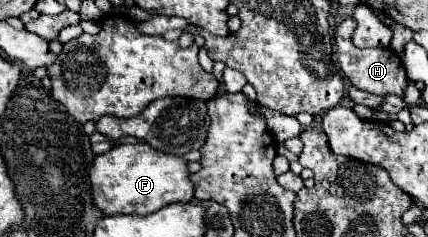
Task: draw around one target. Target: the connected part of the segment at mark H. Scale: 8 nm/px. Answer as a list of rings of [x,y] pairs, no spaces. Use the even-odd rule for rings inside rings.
[[[349,17],[339,25],[339,29],[335,33],[337,61],[339,61],[343,75],[351,81],[351,85],[355,85],[357,89],[363,89],[367,93],[373,93],[373,95],[385,95],[385,93],[403,95],[403,89],[407,87],[409,79],[405,75],[405,67],[401,63],[401,57],[389,47],[387,49],[359,49],[357,45],[351,45],[353,31],[355,31],[355,21]]]

